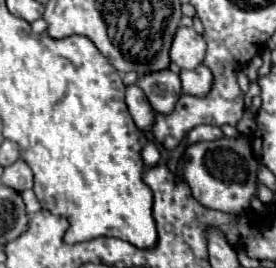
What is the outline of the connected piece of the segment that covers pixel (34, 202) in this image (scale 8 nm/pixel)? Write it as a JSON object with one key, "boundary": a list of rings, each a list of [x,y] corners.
{"boundary":[[[27,189],[21,194],[24,201],[24,205],[26,205],[26,213],[28,213],[28,215],[32,215],[32,213],[38,213],[38,211],[40,211],[40,203],[38,203],[38,200],[33,190]]]}

